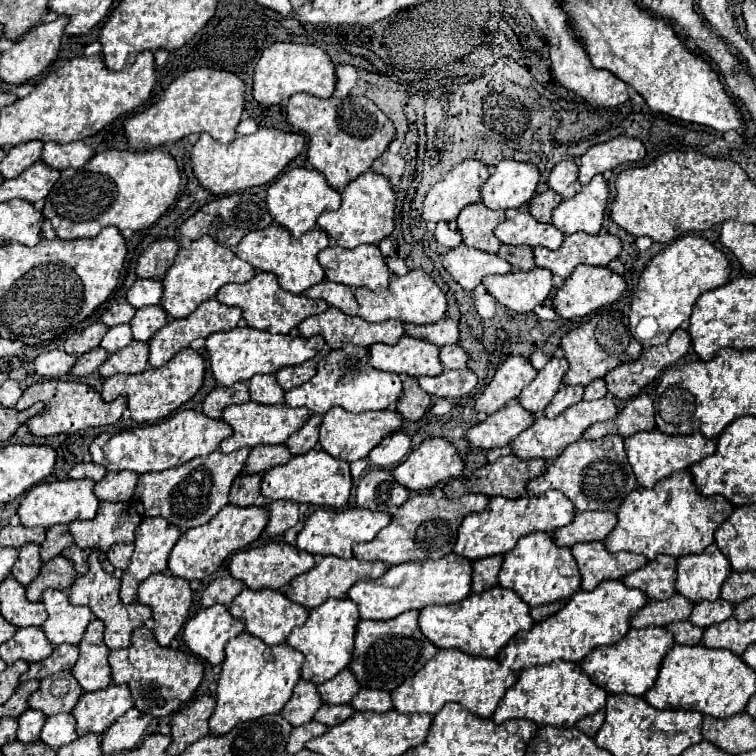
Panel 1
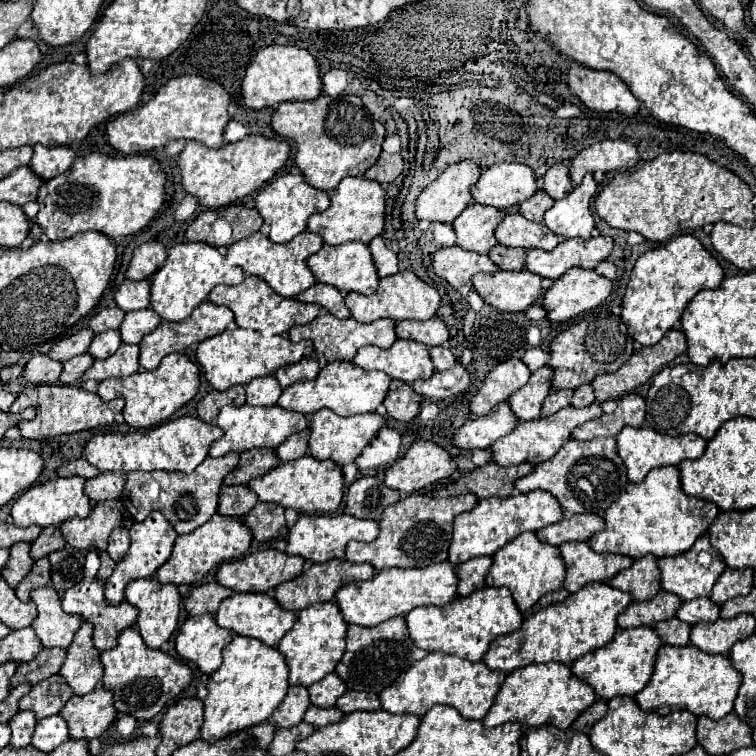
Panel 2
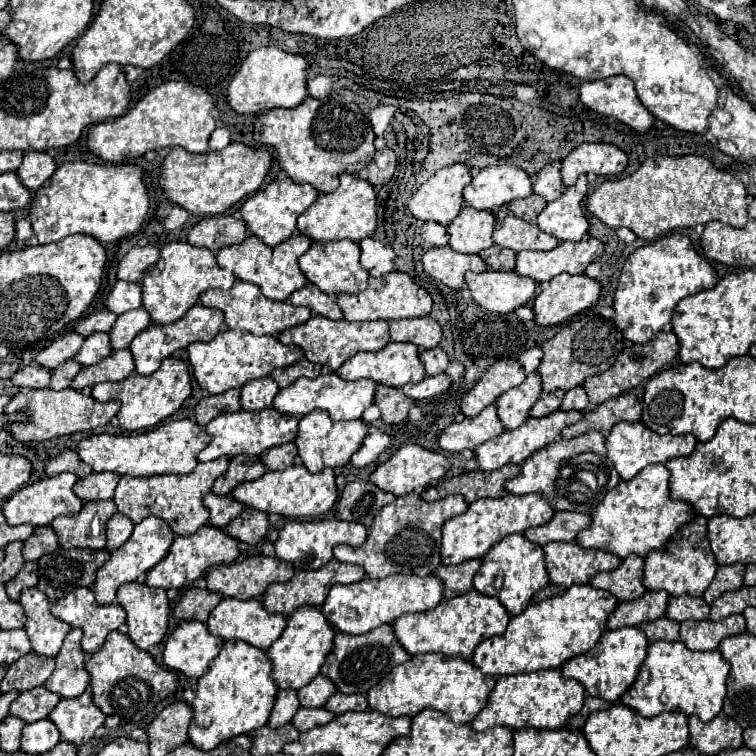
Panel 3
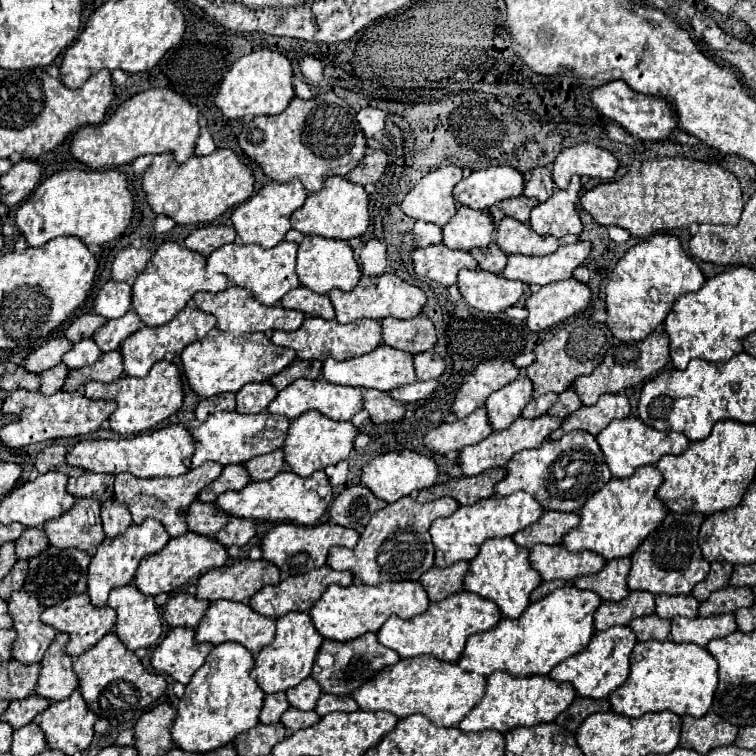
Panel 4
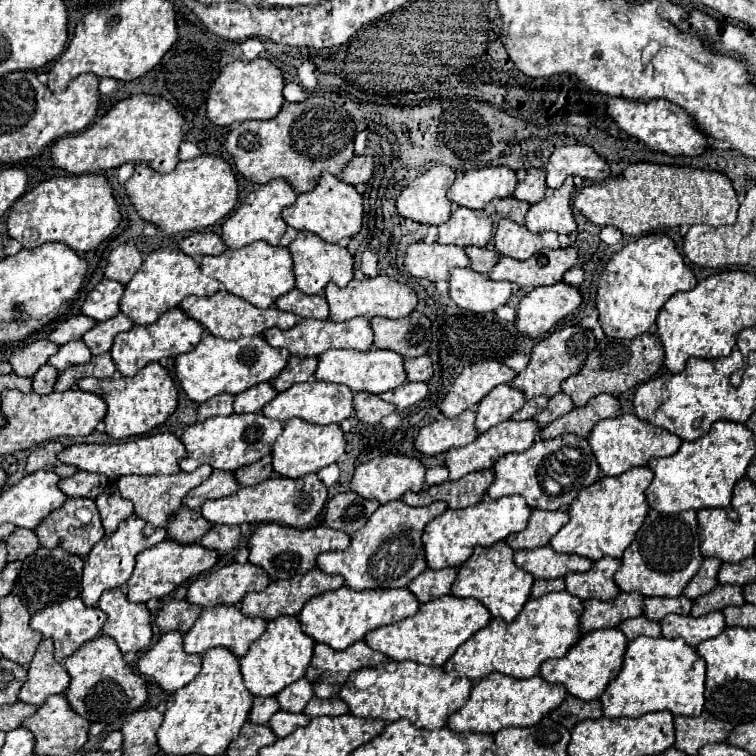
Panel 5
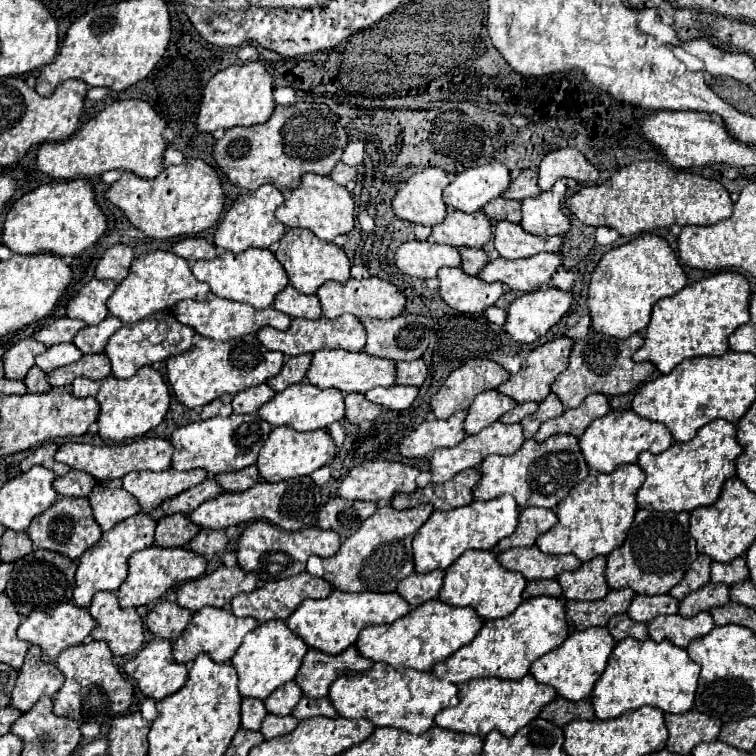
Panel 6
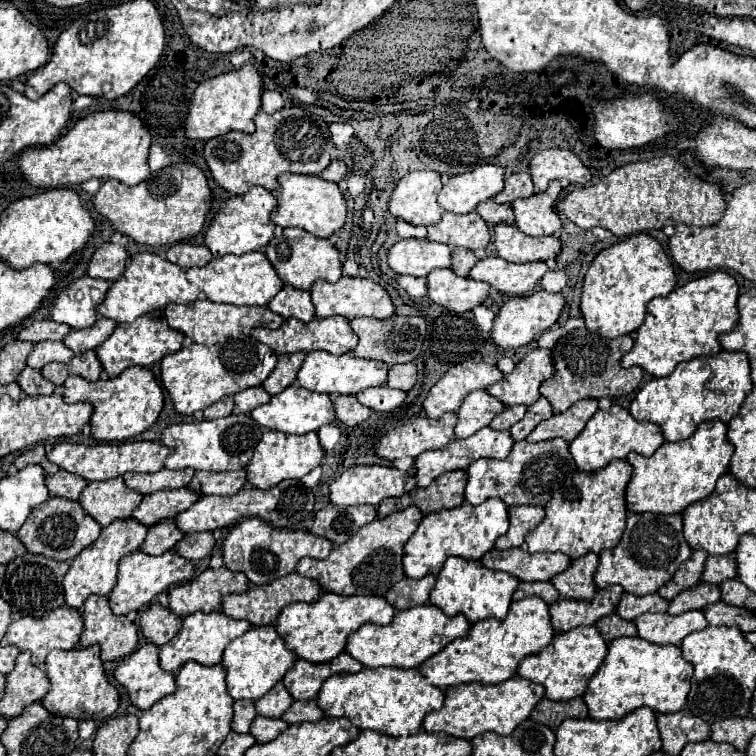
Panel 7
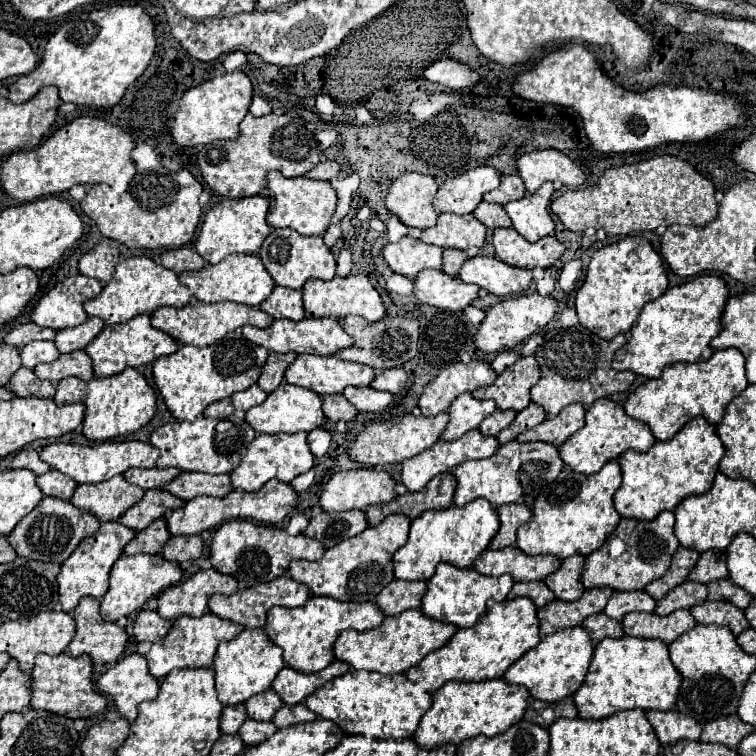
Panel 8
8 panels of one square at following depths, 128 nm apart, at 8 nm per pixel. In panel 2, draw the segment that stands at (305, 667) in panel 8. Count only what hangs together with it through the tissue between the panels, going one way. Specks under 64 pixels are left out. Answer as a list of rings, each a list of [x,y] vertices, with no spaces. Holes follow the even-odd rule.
[[[452,562],[432,564],[428,568],[390,568],[376,572],[372,580],[350,582],[336,592],[336,604],[340,606],[344,620],[348,624],[360,626],[378,626],[394,616],[404,616],[416,606],[444,606],[456,600],[456,566]]]

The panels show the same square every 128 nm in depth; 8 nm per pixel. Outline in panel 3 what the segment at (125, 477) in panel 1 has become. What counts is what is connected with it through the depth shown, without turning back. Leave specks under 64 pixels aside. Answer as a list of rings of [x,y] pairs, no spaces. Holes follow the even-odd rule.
[[[92,472],[90,476],[74,484],[74,492],[82,500],[112,500],[114,488],[120,482],[118,474],[112,472]]]

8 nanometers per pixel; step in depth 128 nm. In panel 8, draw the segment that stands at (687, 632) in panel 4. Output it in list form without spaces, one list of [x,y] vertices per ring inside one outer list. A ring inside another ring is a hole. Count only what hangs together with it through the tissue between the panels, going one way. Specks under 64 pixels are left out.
[[[676,610],[670,616],[656,616],[646,612],[632,612],[622,620],[624,632],[636,638],[658,638],[666,644],[672,644],[680,634],[696,626],[690,610]]]

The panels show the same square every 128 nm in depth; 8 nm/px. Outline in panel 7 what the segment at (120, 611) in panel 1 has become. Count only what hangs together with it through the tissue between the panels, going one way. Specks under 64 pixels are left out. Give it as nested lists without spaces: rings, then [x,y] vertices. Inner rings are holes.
[[[62,606],[62,608],[56,608],[54,612],[50,612],[46,616],[40,616],[40,618],[24,616],[20,620],[12,622],[8,632],[6,632],[6,636],[4,636],[4,644],[16,644],[20,650],[30,650],[32,652],[32,664],[42,666],[44,658],[54,648],[60,648],[60,650],[74,648],[80,642],[82,628],[84,628],[84,620],[82,620],[80,612],[74,610],[74,608]]]

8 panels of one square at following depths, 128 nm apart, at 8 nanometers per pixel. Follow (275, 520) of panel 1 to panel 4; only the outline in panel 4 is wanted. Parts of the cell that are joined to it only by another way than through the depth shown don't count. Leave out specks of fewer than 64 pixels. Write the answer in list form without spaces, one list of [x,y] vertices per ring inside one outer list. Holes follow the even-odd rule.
[[[230,518],[228,524],[214,536],[220,544],[224,544],[226,548],[230,548],[232,544],[236,546],[244,546],[248,544],[252,538],[256,536],[256,520],[248,520],[248,518]]]

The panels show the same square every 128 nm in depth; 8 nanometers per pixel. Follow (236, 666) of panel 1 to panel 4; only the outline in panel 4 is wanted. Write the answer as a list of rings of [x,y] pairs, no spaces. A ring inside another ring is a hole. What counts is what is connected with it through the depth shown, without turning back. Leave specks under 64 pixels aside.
[[[224,642],[212,648],[204,666],[186,686],[186,694],[178,702],[178,716],[172,726],[172,740],[186,752],[210,752],[232,742],[240,732],[254,728],[260,722],[264,692],[252,678],[254,656],[236,642]]]

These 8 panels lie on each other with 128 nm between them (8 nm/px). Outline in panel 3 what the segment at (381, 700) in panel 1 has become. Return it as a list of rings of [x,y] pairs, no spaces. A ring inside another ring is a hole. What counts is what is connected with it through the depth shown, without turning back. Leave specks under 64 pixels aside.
[[[336,692],[326,702],[324,708],[328,708],[334,714],[344,714],[348,710],[368,710],[368,698],[364,694],[342,694],[342,692]]]

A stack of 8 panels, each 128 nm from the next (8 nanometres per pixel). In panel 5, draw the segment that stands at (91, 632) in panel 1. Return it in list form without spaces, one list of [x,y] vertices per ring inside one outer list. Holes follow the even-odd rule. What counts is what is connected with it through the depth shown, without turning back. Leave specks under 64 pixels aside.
[[[44,638],[28,668],[28,680],[20,690],[20,700],[26,704],[42,706],[48,696],[64,694],[68,684],[70,676],[66,668],[52,654],[52,640]]]

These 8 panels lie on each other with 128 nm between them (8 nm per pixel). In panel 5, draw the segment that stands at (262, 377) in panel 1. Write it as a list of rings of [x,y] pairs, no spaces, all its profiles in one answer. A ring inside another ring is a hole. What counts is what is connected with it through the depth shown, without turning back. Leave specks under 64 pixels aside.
[[[262,382],[262,384],[256,384],[240,394],[236,394],[234,398],[234,412],[236,414],[242,414],[242,412],[260,412],[270,400],[276,398],[276,390],[268,384],[268,382]]]

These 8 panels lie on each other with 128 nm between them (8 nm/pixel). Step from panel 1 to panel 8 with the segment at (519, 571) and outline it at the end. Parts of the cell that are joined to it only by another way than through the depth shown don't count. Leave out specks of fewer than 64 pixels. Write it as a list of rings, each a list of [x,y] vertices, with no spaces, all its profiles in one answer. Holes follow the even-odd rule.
[[[440,564],[436,574],[428,580],[428,590],[422,598],[422,612],[430,618],[456,624],[458,628],[476,626],[478,620],[488,612],[490,602],[504,602],[508,592],[512,590],[514,580],[508,574],[490,578],[474,568],[456,568],[452,564]]]

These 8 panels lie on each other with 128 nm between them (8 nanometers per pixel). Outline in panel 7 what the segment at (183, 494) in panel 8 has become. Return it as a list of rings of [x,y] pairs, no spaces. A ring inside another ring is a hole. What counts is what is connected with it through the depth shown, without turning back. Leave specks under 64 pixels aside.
[[[246,470],[236,472],[196,472],[188,488],[192,492],[204,494],[216,494],[216,496],[230,496],[242,490],[246,484]]]

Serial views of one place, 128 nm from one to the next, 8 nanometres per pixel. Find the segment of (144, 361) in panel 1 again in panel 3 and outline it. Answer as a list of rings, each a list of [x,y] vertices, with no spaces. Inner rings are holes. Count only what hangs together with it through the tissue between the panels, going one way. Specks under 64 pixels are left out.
[[[114,350],[108,358],[100,360],[98,364],[82,368],[70,386],[74,390],[84,390],[84,388],[90,388],[90,386],[104,382],[104,380],[112,380],[112,382],[124,380],[132,372],[134,372],[132,352],[130,350]]]

